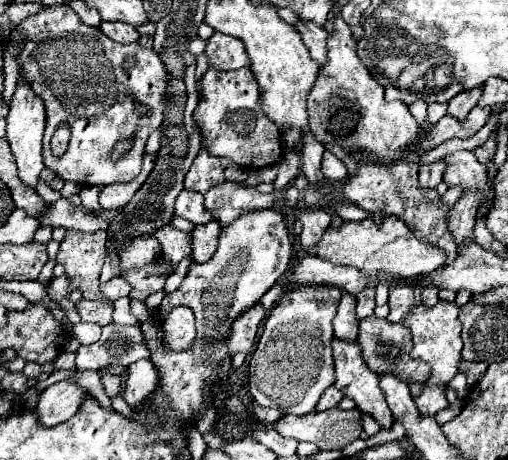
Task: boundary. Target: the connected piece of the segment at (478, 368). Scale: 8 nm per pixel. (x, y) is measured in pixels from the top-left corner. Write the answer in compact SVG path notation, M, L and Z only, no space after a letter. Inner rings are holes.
M462 361L462 365L460 365L460 371L466 371L466 375L468 375L468 379L470 379L470 383L478 383L478 379L482 379L482 375L486 373L486 363L484 361L478 361L478 363L466 363L466 361Z

